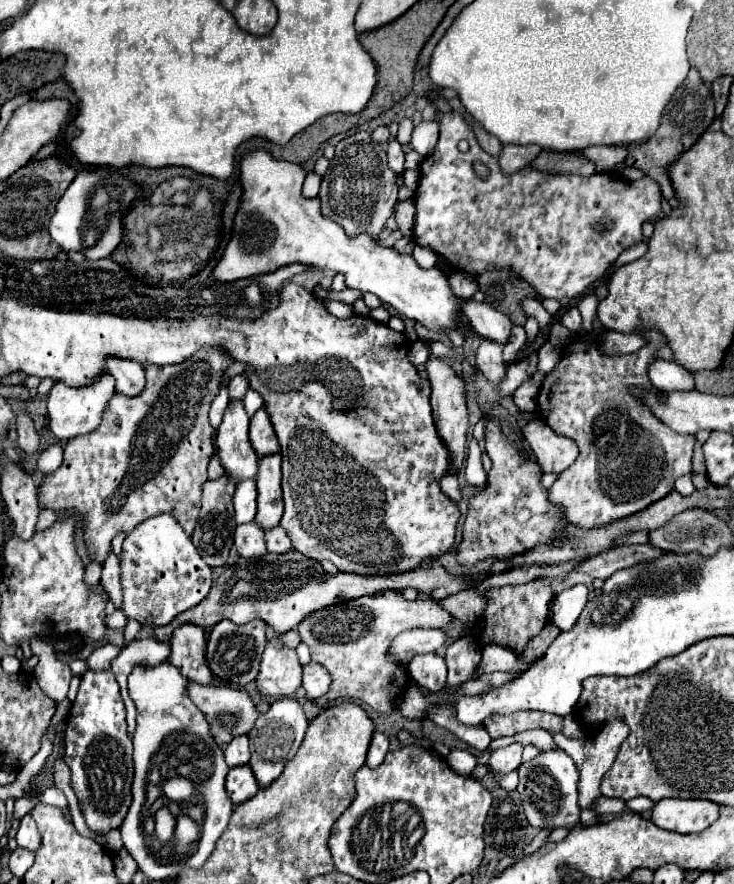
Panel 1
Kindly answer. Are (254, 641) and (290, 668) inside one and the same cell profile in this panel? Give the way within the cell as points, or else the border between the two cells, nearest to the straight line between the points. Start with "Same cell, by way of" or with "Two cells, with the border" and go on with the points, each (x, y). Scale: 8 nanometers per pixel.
Two cells, with the border (255, 681), (257, 679), (257, 674), (259, 673), (261, 656), (265, 651), (265, 646), (267, 645), (268, 641)

